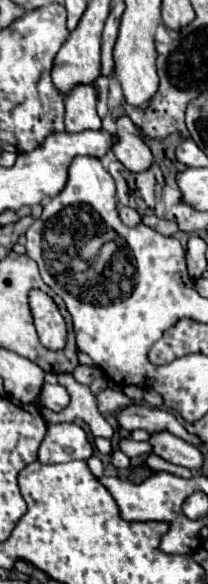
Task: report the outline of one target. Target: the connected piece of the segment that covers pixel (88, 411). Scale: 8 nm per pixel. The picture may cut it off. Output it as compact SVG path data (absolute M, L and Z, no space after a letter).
M59 374L59 384L67 388L71 402L65 410L61 410L59 414L51 412L51 410L41 410L43 418L47 422L73 422L75 418L83 418L89 426L93 436L103 436L103 438L113 438L115 430L111 428L111 424L99 414L97 410L97 400L91 394L91 390L79 382L75 382L75 378L71 374Z

